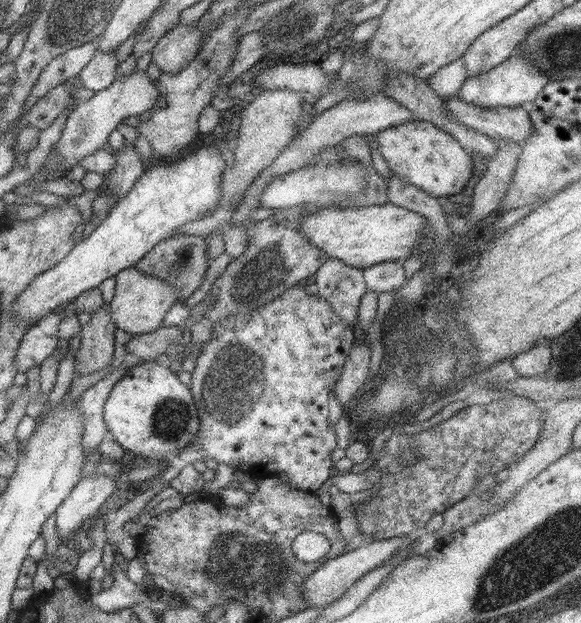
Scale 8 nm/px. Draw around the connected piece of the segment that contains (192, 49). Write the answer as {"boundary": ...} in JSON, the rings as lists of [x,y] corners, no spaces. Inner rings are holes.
{"boundary":[[[196,22],[176,24],[162,34],[151,49],[151,61],[163,73],[178,73],[198,53],[204,41],[204,32],[198,31]]]}

